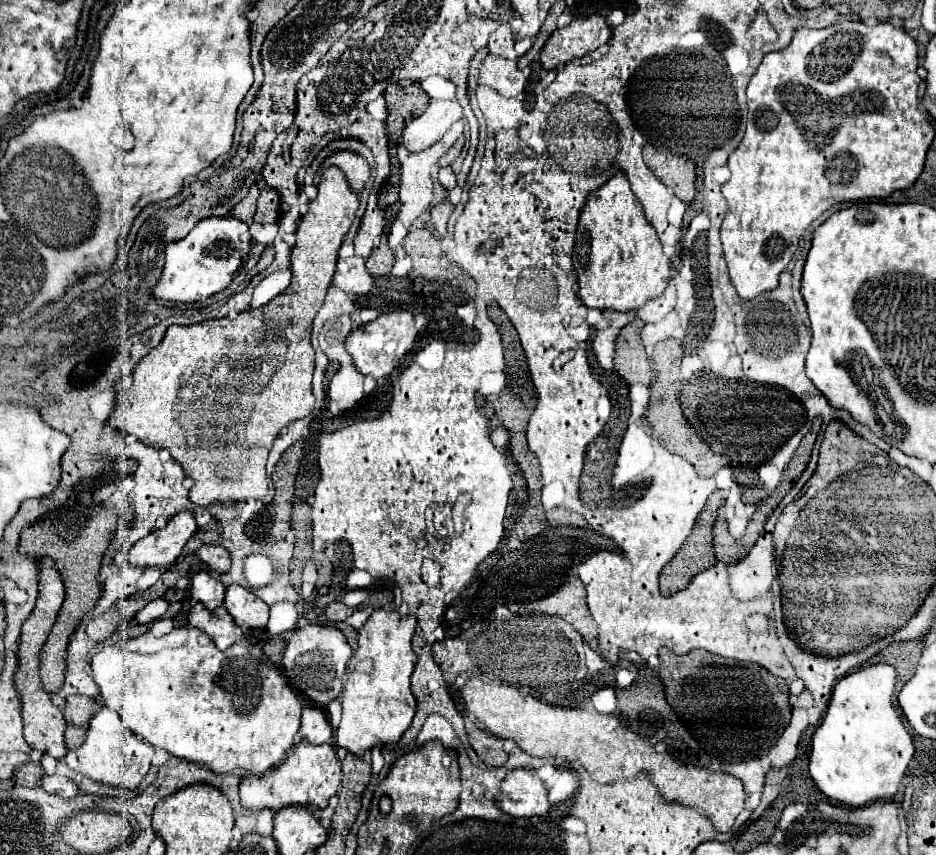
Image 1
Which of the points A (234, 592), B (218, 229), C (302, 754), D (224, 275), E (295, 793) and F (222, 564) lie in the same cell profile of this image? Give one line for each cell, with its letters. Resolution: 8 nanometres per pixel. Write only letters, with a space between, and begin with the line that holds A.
A
B D
C E
F

